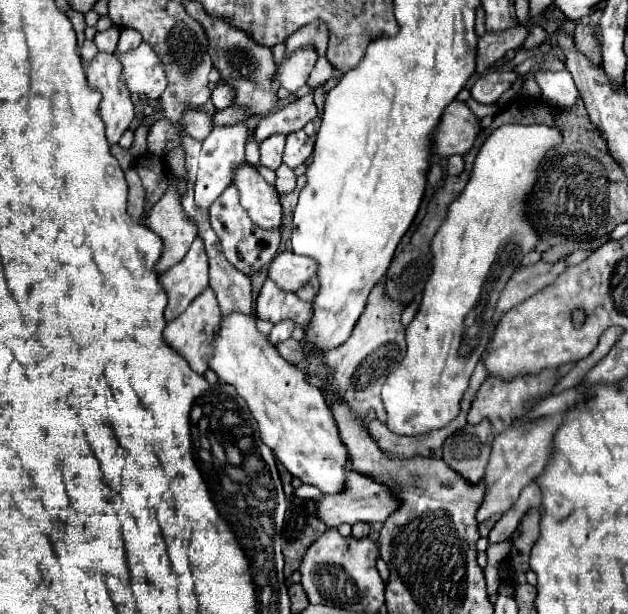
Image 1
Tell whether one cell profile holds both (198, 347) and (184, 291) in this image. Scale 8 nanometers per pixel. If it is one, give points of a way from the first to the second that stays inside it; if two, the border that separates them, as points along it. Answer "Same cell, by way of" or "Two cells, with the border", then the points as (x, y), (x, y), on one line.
Two cells, with the border (166, 322), (171, 322), (179, 317), (181, 313), (184, 313), (191, 304), (191, 301), (208, 288)

